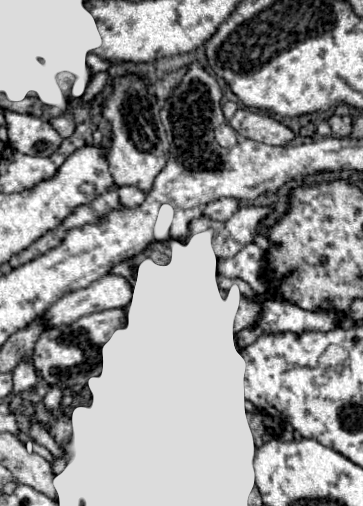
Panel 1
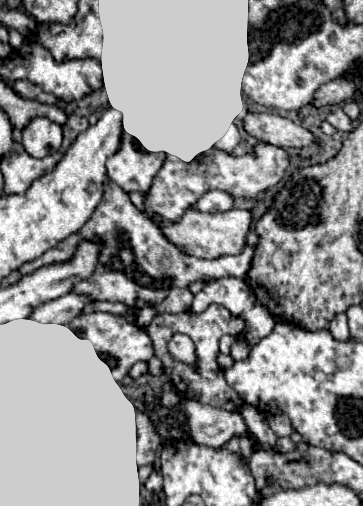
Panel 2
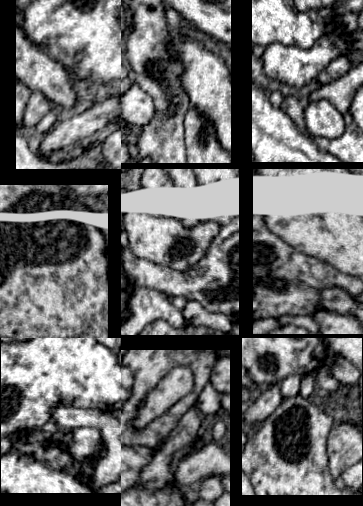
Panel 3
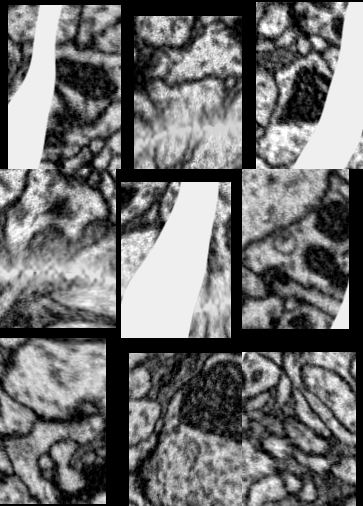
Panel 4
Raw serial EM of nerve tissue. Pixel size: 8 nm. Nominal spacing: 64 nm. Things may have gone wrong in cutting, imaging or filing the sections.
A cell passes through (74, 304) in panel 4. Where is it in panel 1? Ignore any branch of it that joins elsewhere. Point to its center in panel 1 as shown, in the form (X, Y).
(267, 130)

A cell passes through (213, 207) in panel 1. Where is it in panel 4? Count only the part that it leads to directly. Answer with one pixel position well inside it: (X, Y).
(136, 384)

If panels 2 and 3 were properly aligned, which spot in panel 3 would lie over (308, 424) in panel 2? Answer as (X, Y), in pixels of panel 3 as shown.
(47, 411)

